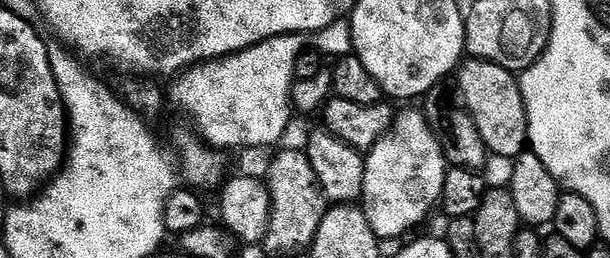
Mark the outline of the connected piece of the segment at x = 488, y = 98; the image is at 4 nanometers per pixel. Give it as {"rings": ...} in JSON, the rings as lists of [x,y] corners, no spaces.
{"rings":[[[473,57],[458,68],[458,75],[457,83],[464,103],[462,106],[475,122],[486,150],[492,156],[495,154],[507,161],[516,159],[526,150],[529,135],[526,105],[516,74],[491,61]]]}

